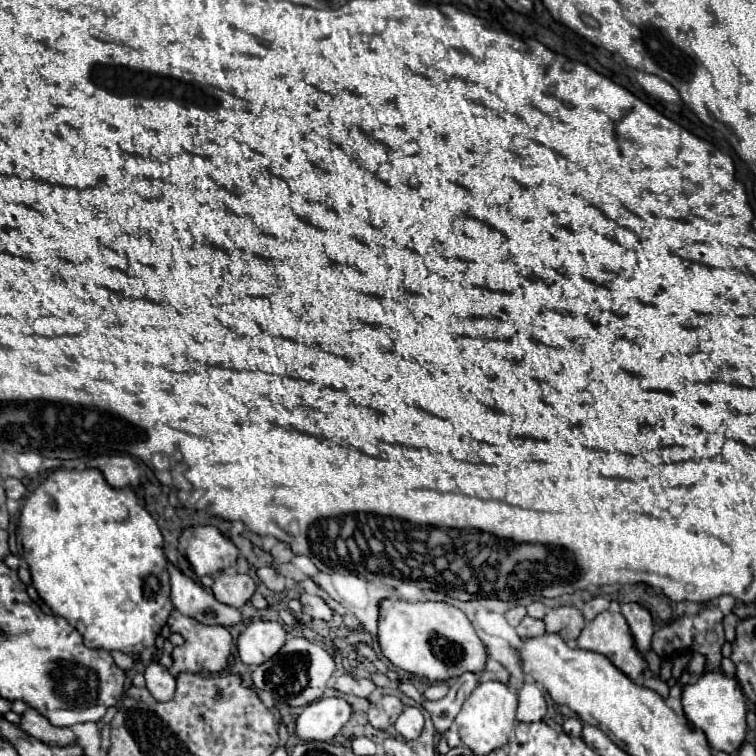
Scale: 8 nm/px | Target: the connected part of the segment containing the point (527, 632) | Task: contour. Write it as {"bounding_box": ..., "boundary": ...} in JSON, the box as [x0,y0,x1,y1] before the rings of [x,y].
{"bounding_box":[517,616,545,638],"boundary":[[[525,616],[525,618],[521,620],[521,624],[517,626],[517,634],[519,634],[521,638],[525,638],[525,636],[541,636],[541,634],[545,634],[543,620]]]}

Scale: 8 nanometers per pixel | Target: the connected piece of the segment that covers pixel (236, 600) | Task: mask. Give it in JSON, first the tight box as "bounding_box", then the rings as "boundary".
{"bounding_box":[211,574,255,608],"boundary":[[[219,574],[211,590],[219,602],[233,608],[241,608],[255,592],[255,582],[249,574]]]}

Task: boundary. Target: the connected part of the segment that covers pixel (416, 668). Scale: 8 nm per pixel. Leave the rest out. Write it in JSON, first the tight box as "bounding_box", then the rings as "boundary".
{"bounding_box":[377,600,485,680],"boundary":[[[381,600],[377,638],[383,656],[397,668],[429,680],[449,680],[463,672],[483,672],[485,668],[485,646],[475,628],[459,608],[447,602]]]}

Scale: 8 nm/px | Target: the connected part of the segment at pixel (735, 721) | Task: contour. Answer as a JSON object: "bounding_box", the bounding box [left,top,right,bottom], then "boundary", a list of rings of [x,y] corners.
{"bounding_box":[681,670,747,754],"boundary":[[[713,670],[713,672],[703,672],[697,682],[687,684],[681,694],[681,704],[685,718],[697,726],[699,730],[705,732],[707,742],[713,750],[721,750],[727,754],[733,754],[741,748],[745,742],[747,734],[747,724],[745,724],[745,714],[747,714],[747,704],[743,690],[739,688],[739,682],[735,678],[729,678],[727,674]]]}

